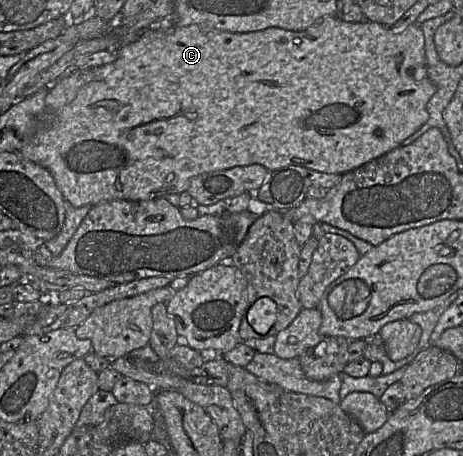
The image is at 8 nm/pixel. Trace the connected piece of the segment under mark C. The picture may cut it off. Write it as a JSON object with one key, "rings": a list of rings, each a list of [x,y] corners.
{"rings":[[[326,16],[317,19],[307,29],[303,31],[291,31],[279,27],[269,27],[264,30],[236,33],[207,28],[199,25],[176,26],[172,21],[155,25],[143,31],[132,43],[123,46],[116,51],[114,62],[96,68],[74,68],[62,78],[54,82],[48,89],[45,98],[47,118],[49,123],[38,129],[35,134],[20,148],[18,153],[25,159],[32,161],[46,168],[55,181],[61,192],[63,199],[74,207],[85,205],[94,206],[108,200],[129,200],[143,201],[160,198],[169,194],[180,194],[186,192],[193,177],[215,170],[229,169],[235,166],[246,166],[250,164],[261,164],[269,171],[277,170],[290,165],[299,165],[306,168],[334,174],[345,174],[354,170],[367,162],[376,159],[387,152],[402,146],[402,142],[414,134],[429,119],[427,103],[436,92],[436,86],[430,81],[427,75],[426,57],[424,49],[424,35],[421,26],[414,23],[406,27],[390,27],[370,21],[348,22],[340,17]]]}

